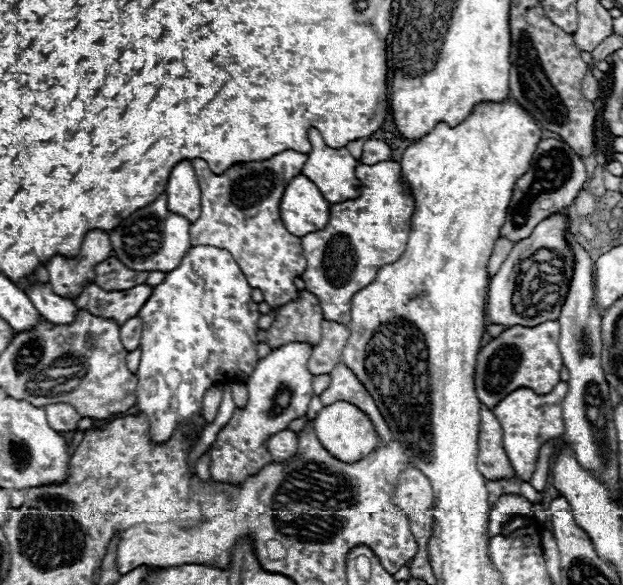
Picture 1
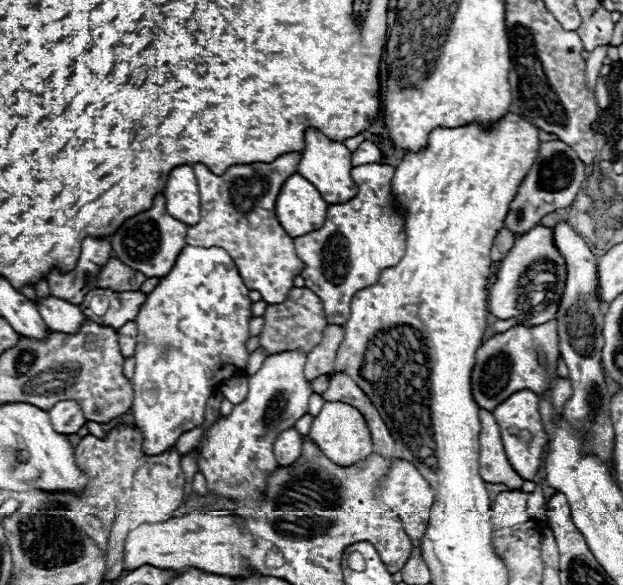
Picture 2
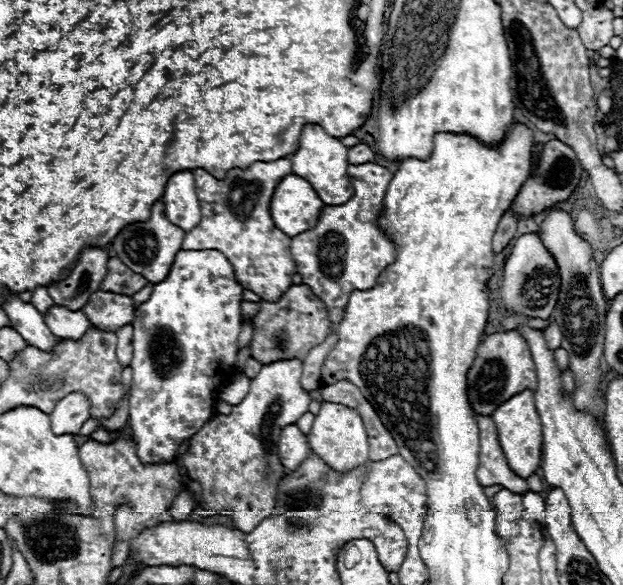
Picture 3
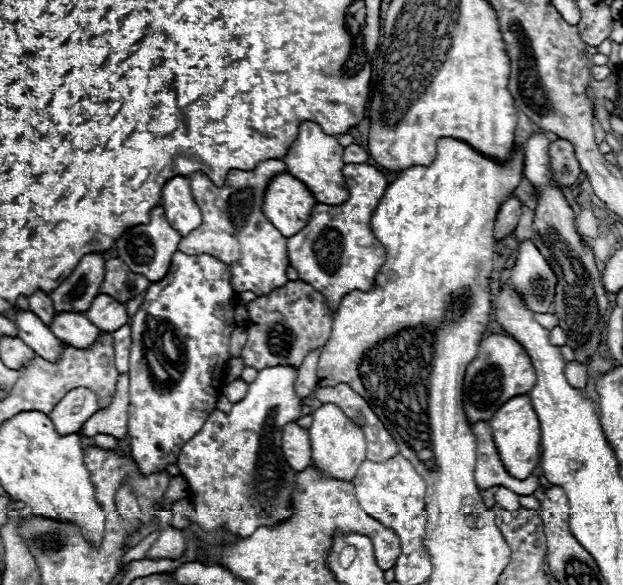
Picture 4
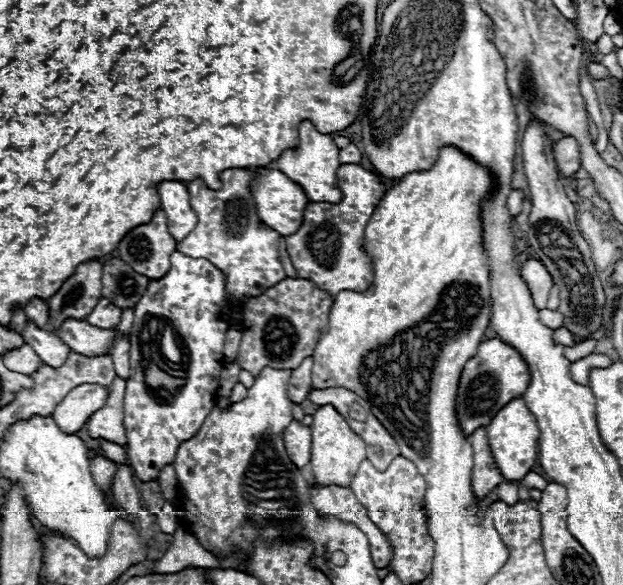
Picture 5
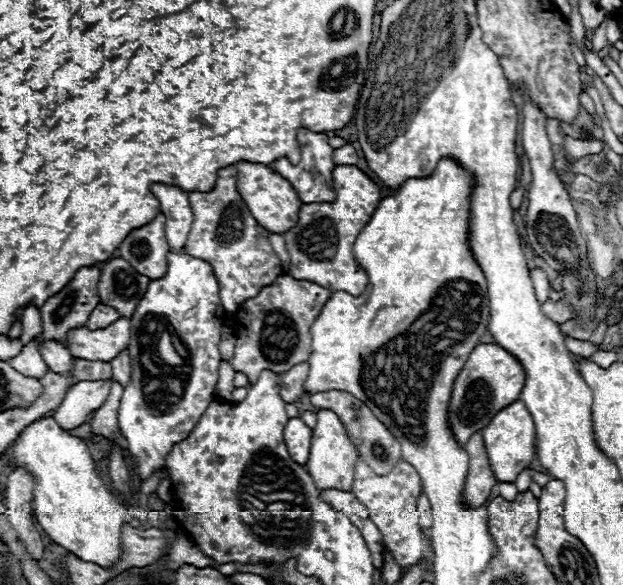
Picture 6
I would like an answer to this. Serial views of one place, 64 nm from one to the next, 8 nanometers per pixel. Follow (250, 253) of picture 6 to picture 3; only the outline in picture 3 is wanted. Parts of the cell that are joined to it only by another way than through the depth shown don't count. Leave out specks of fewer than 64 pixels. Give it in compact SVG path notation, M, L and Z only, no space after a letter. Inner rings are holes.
M280 158L274 162L256 162L246 170L232 168L232 170L228 170L224 180L216 180L206 170L196 168L194 184L196 184L196 196L198 196L198 202L202 208L202 220L194 230L186 232L186 236L182 240L182 250L218 250L218 252L222 252L228 258L228 262L232 264L236 280L242 288L252 290L260 298L264 296L264 300L278 300L292 284L292 274L296 272L296 266L294 266L294 258L290 254L290 236L286 236L282 230L276 228L268 208L270 208L270 198L272 198L276 184L290 172L292 172L290 160L286 160L286 158Z

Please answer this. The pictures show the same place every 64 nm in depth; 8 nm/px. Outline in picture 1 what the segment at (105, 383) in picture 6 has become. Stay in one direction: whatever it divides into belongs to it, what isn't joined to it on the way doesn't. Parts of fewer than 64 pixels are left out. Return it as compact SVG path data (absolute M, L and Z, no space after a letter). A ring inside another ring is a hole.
M64 402L44 406L44 410L46 410L46 418L48 418L50 426L54 426L54 430L58 430L58 432L74 432L82 418L74 406L64 404Z

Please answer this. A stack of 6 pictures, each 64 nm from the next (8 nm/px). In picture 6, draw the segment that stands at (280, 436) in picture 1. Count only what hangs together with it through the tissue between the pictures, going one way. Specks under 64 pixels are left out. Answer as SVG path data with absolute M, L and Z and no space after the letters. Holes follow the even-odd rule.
M290 418L286 428L284 428L284 442L298 464L306 464L308 454L310 454L310 438L312 438L312 428L308 428L300 418Z

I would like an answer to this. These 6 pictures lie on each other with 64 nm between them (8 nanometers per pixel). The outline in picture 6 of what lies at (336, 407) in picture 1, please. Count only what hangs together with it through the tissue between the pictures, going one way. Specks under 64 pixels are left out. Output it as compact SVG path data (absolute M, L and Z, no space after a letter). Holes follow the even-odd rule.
M320 410L318 412L318 424L312 430L312 444L310 444L310 454L308 454L308 462L306 462L306 470L314 478L316 486L320 490L336 488L336 490L348 492L352 488L356 458L358 458L356 446L348 440L340 418L330 410Z

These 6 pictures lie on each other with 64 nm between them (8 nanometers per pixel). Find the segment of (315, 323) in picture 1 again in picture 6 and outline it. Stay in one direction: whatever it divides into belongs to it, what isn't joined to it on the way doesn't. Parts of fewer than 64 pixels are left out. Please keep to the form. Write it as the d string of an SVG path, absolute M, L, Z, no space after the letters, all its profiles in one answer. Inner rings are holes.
M278 276L274 284L264 286L254 298L246 300L236 312L240 328L236 328L238 344L230 360L234 372L246 374L248 382L254 384L262 370L288 372L292 366L306 362L312 344L310 326L330 294L330 290L318 284L294 280L290 276Z

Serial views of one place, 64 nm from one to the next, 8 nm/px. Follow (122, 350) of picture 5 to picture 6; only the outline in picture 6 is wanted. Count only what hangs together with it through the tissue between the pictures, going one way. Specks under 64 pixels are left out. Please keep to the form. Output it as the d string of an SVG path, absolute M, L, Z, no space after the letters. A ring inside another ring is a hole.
M124 350L110 364L112 364L112 380L116 380L120 386L126 388L128 382L130 382L130 356L128 356L128 350Z

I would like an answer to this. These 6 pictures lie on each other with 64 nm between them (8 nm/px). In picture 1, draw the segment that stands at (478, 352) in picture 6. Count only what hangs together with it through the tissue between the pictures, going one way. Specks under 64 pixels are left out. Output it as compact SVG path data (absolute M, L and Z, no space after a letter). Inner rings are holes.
M556 320L538 326L510 326L500 336L480 348L476 358L474 388L478 400L490 410L518 388L532 388L536 394L548 394L560 382L562 356L558 352L560 326Z

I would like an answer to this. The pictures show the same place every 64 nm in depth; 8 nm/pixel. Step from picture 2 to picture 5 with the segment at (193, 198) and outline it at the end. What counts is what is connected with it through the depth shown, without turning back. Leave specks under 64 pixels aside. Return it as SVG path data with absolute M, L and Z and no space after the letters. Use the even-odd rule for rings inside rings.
M160 182L158 184L158 196L160 196L160 208L164 210L168 218L168 232L178 242L194 230L198 218L190 206L190 194L186 184L182 182Z

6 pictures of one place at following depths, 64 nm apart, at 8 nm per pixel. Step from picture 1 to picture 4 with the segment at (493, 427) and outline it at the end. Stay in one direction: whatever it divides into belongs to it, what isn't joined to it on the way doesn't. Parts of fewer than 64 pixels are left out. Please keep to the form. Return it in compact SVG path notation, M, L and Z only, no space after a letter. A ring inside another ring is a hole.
M478 422L474 426L474 436L476 436L474 480L478 490L488 490L492 486L506 486L516 494L532 494L536 488L542 486L540 480L534 476L528 476L526 480L516 480L504 470L488 422Z

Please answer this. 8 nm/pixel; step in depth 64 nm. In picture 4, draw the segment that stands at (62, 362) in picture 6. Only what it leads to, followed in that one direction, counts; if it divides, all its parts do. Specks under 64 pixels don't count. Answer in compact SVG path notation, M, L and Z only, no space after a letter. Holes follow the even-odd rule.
M30 310L20 312L14 318L18 326L18 336L22 342L26 342L40 358L48 362L58 362L64 350L64 344L50 332L46 324L40 322L38 316L34 316Z

